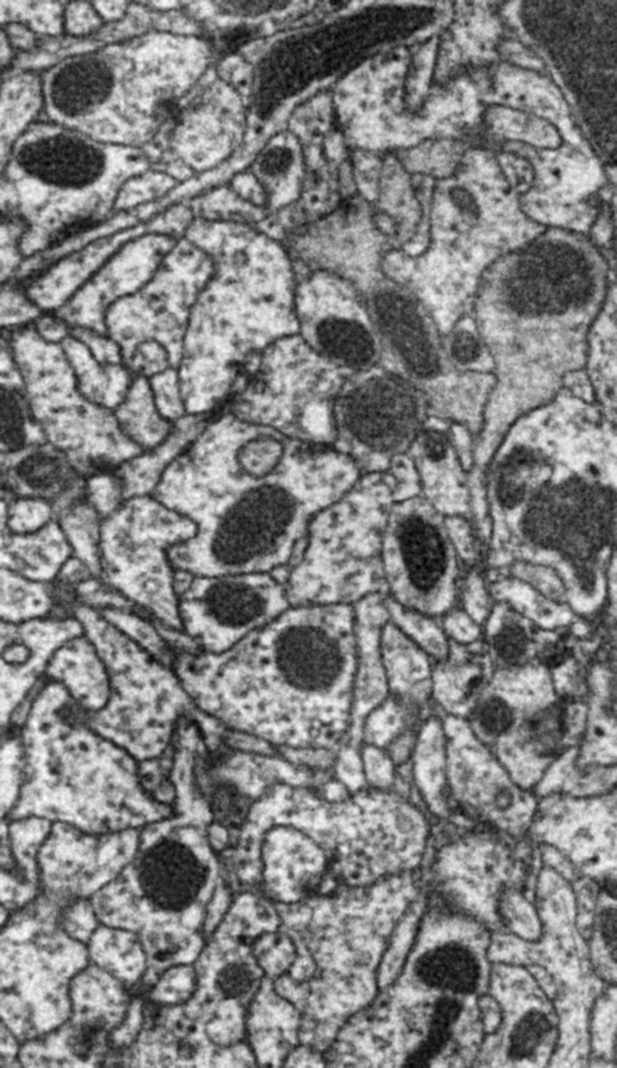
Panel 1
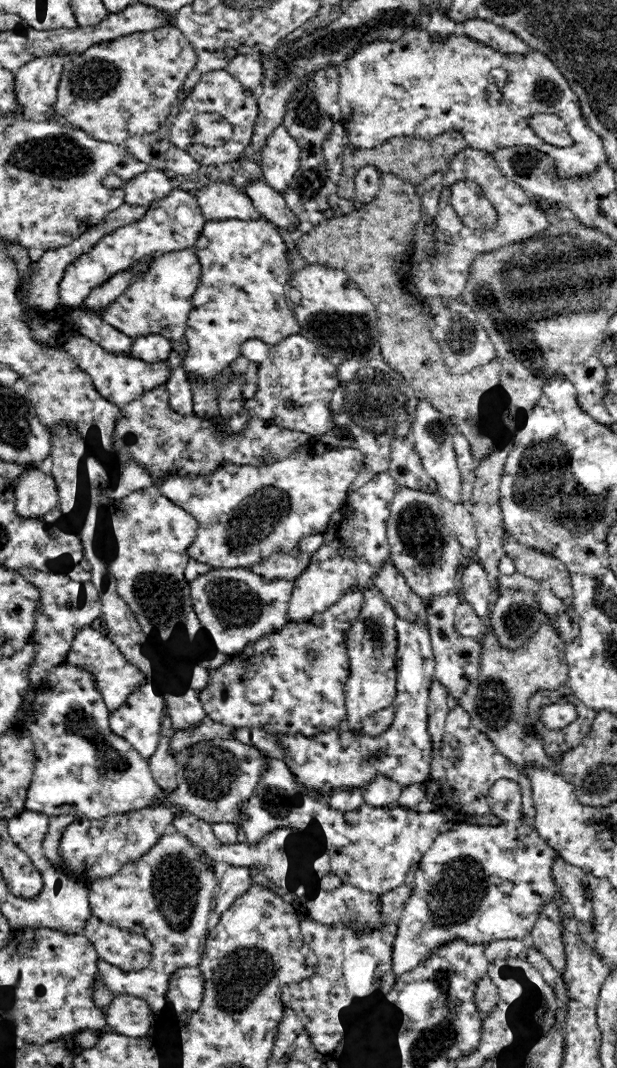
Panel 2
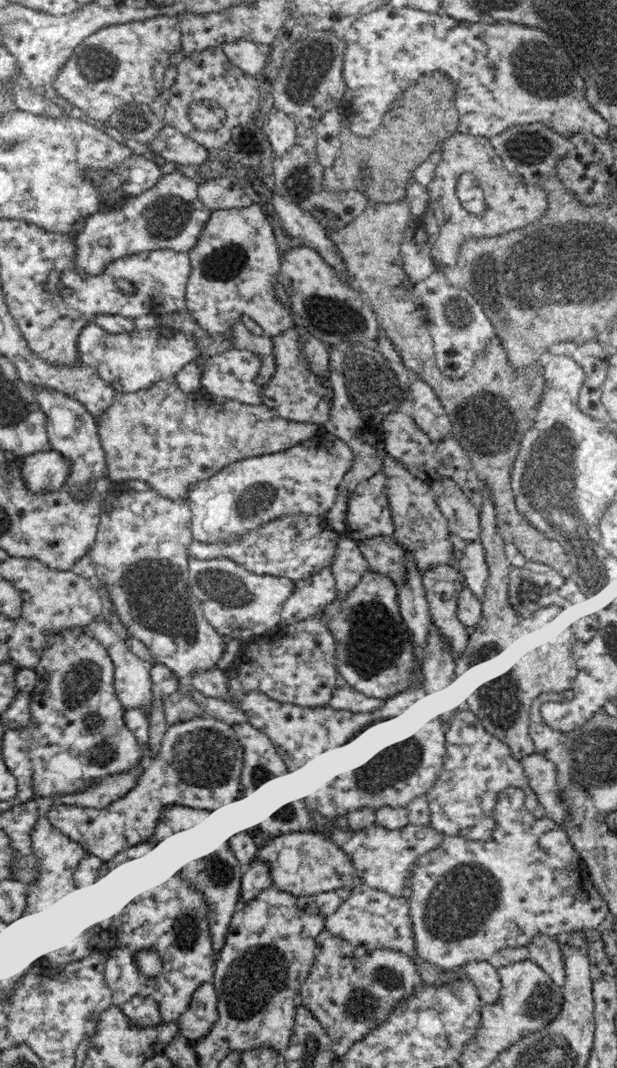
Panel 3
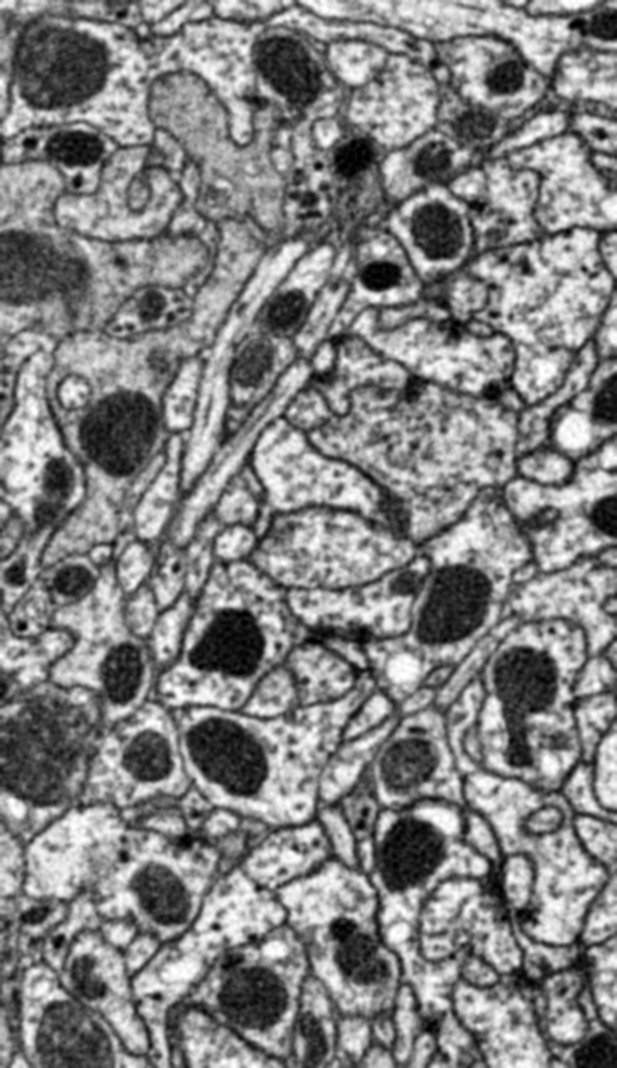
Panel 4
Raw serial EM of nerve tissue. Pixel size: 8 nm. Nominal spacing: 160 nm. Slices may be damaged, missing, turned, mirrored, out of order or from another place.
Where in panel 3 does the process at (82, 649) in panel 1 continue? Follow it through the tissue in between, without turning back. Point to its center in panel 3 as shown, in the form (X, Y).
(132, 676)

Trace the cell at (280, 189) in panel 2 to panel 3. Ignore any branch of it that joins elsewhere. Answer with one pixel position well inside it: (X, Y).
(281, 130)

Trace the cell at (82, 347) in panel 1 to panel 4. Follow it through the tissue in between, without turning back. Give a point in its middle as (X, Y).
(445, 352)

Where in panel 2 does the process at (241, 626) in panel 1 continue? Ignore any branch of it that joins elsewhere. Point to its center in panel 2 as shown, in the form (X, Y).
(238, 608)

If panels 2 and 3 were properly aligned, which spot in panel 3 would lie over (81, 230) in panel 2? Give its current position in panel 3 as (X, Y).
(73, 217)

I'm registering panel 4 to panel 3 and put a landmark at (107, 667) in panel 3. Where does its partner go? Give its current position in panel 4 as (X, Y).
(506, 673)

